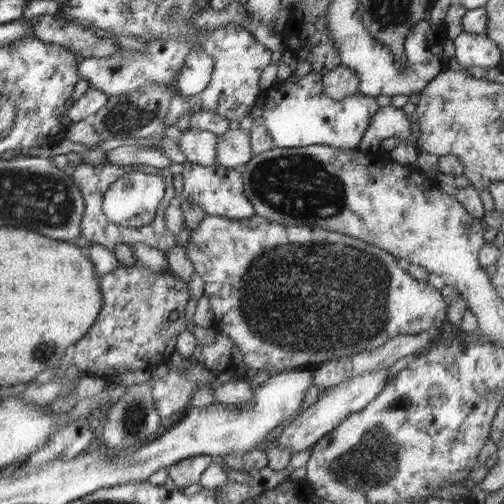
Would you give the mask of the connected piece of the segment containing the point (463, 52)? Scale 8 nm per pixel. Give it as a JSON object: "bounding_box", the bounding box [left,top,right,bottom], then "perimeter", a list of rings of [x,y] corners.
{"bounding_box":[453,33,501,68],"perimeter":[[[462,33],[453,38],[457,62],[465,67],[495,68],[501,61],[499,46],[484,34]]]}

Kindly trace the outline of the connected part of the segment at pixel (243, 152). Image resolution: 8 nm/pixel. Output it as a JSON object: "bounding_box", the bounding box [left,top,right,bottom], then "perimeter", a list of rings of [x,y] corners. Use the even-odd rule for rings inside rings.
{"bounding_box":[217,129,253,169],"perimeter":[[[228,129],[217,137],[217,164],[229,169],[246,164],[253,157],[251,131],[248,129]]]}

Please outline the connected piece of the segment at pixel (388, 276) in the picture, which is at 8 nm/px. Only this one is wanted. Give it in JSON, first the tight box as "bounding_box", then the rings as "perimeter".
{"bounding_box":[184,215,447,375],"perimeter":[[[257,215],[244,220],[206,216],[196,229],[186,234],[184,239],[186,253],[193,262],[195,272],[204,281],[204,294],[209,297],[213,312],[213,326],[231,337],[232,343],[244,356],[245,363],[255,370],[256,373],[259,370],[260,372],[264,370],[264,372],[272,375],[273,373],[290,369],[318,368],[326,361],[360,354],[364,350],[375,350],[378,346],[385,344],[389,338],[400,334],[415,335],[419,332],[434,330],[447,320],[446,303],[444,303],[440,290],[430,286],[428,281],[416,280],[414,276],[411,276],[404,268],[398,265],[397,258],[392,256],[392,254],[338,232],[318,230],[318,228],[308,228],[308,226],[289,225],[286,227]]]}

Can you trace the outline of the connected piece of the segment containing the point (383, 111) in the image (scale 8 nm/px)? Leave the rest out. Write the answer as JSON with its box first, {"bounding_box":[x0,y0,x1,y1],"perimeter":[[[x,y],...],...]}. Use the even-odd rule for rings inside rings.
{"bounding_box":[355,105,412,154],"perimeter":[[[394,105],[380,107],[355,149],[364,154],[374,154],[380,148],[381,140],[396,137],[405,142],[410,134],[412,134],[410,119],[402,108]]]}

